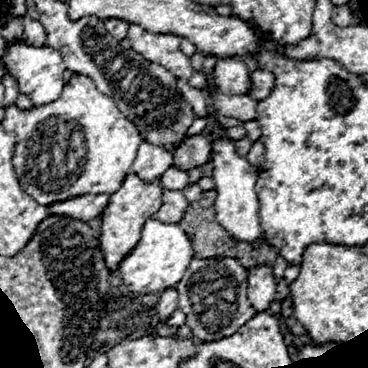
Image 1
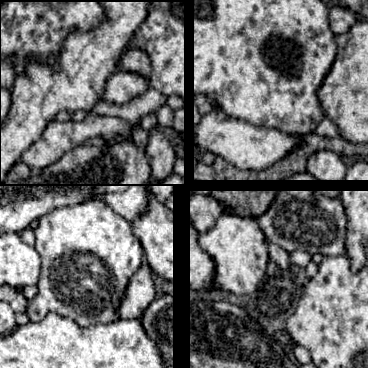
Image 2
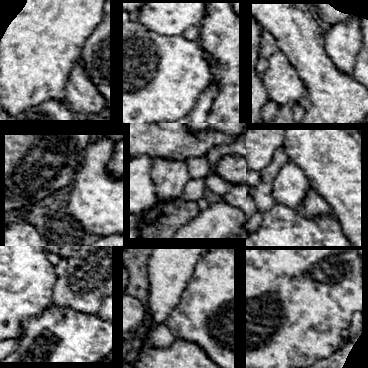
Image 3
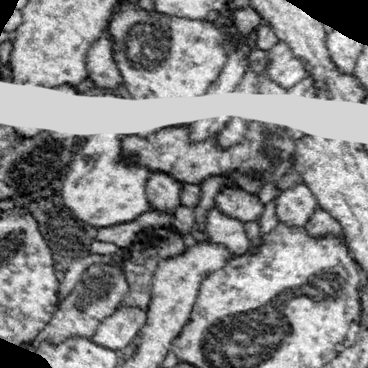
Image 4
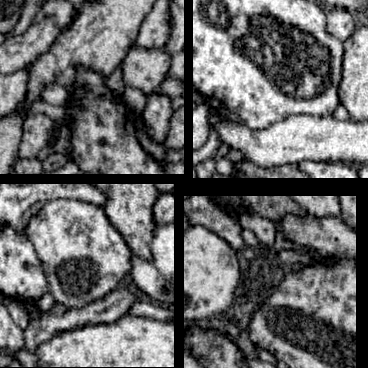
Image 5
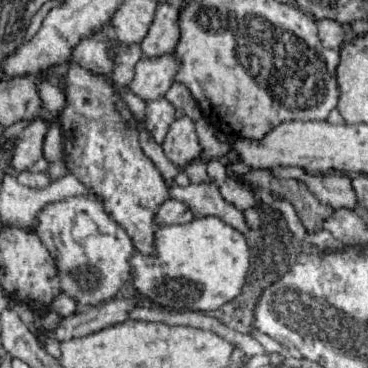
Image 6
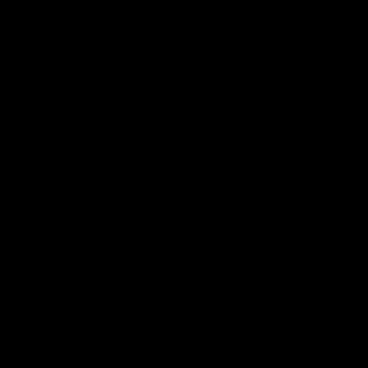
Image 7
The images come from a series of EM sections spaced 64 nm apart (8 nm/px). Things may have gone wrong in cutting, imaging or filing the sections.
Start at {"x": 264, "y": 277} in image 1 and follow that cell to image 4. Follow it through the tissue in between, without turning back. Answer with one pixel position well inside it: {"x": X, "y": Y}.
{"x": 116, "y": 332}

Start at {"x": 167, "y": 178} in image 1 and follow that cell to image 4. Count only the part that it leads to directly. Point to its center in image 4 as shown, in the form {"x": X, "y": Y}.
{"x": 189, "y": 194}

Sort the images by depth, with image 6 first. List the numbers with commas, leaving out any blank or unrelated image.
6, 5, 4, 3, 2, 1

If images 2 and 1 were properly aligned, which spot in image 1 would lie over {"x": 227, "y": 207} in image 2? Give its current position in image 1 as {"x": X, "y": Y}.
{"x": 188, "y": 225}

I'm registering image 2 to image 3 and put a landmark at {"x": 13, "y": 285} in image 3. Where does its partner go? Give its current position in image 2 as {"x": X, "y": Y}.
{"x": 354, "y": 291}

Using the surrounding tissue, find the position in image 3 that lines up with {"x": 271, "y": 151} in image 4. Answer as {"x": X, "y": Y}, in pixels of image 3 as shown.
{"x": 261, "y": 137}

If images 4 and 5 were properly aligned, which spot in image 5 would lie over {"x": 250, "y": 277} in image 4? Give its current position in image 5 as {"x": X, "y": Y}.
{"x": 227, "y": 84}

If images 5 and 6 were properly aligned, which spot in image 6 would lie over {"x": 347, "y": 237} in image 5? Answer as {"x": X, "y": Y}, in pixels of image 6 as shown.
{"x": 359, "y": 225}

